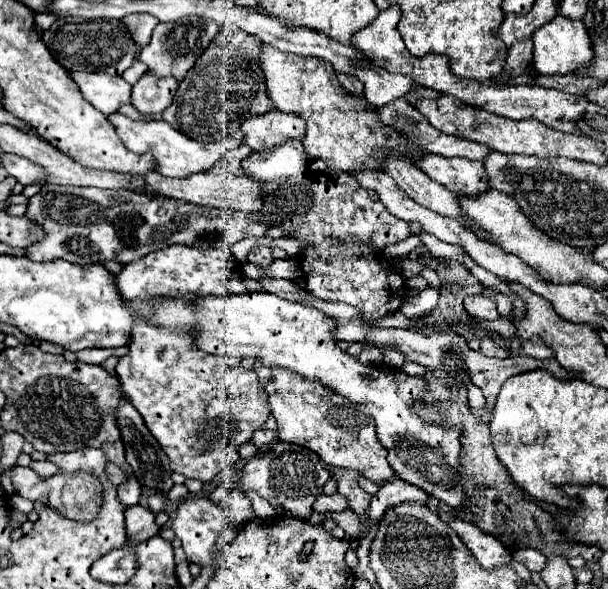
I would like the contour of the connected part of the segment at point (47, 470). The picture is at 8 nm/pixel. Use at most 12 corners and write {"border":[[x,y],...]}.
{"border":[[32,461],[29,465],[40,477],[50,477],[59,472],[55,464]]}

